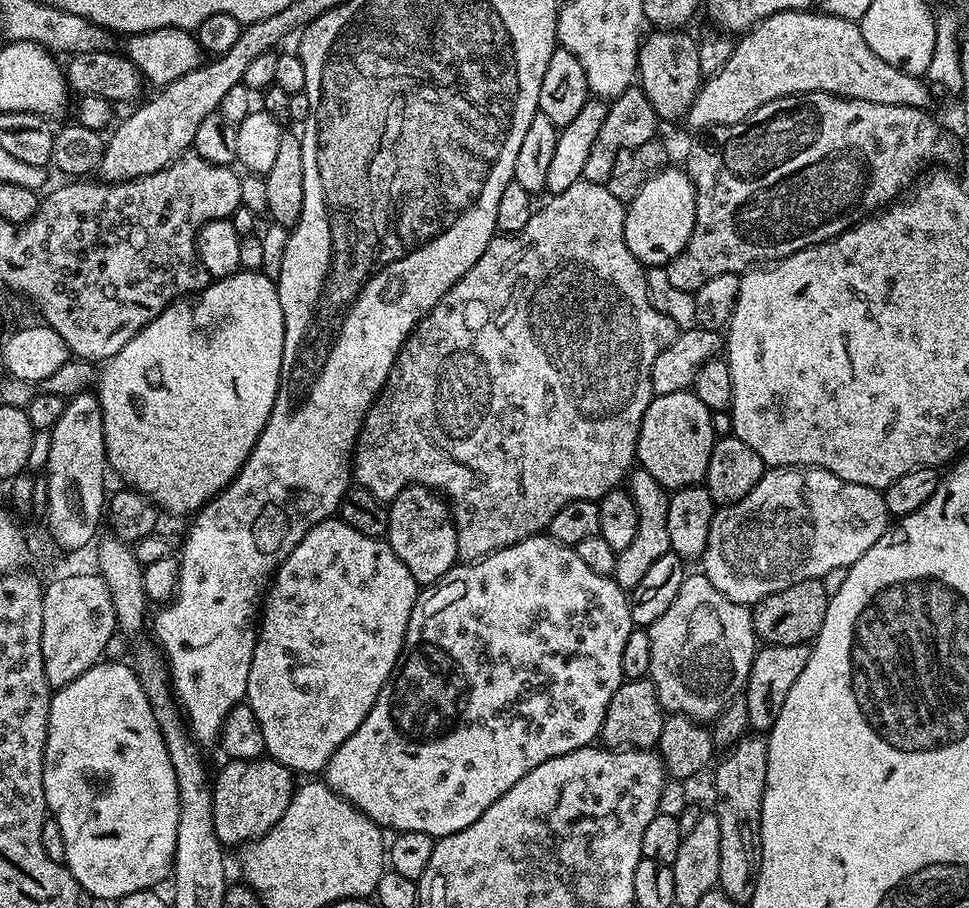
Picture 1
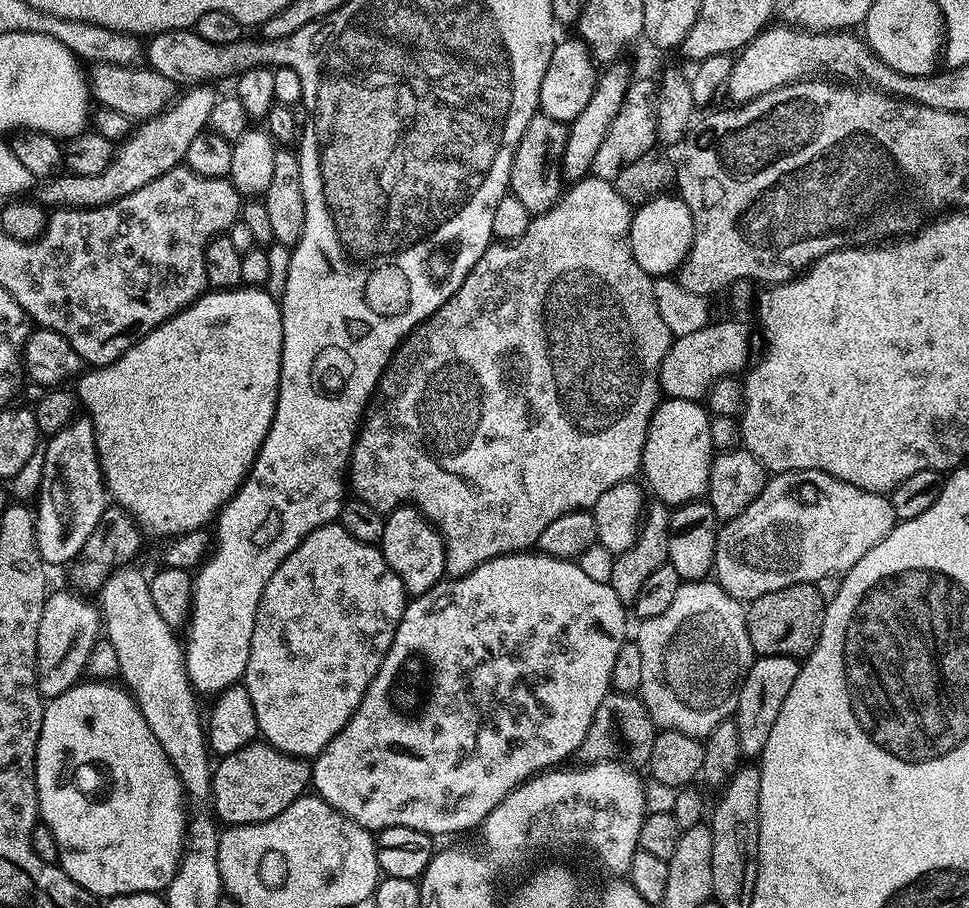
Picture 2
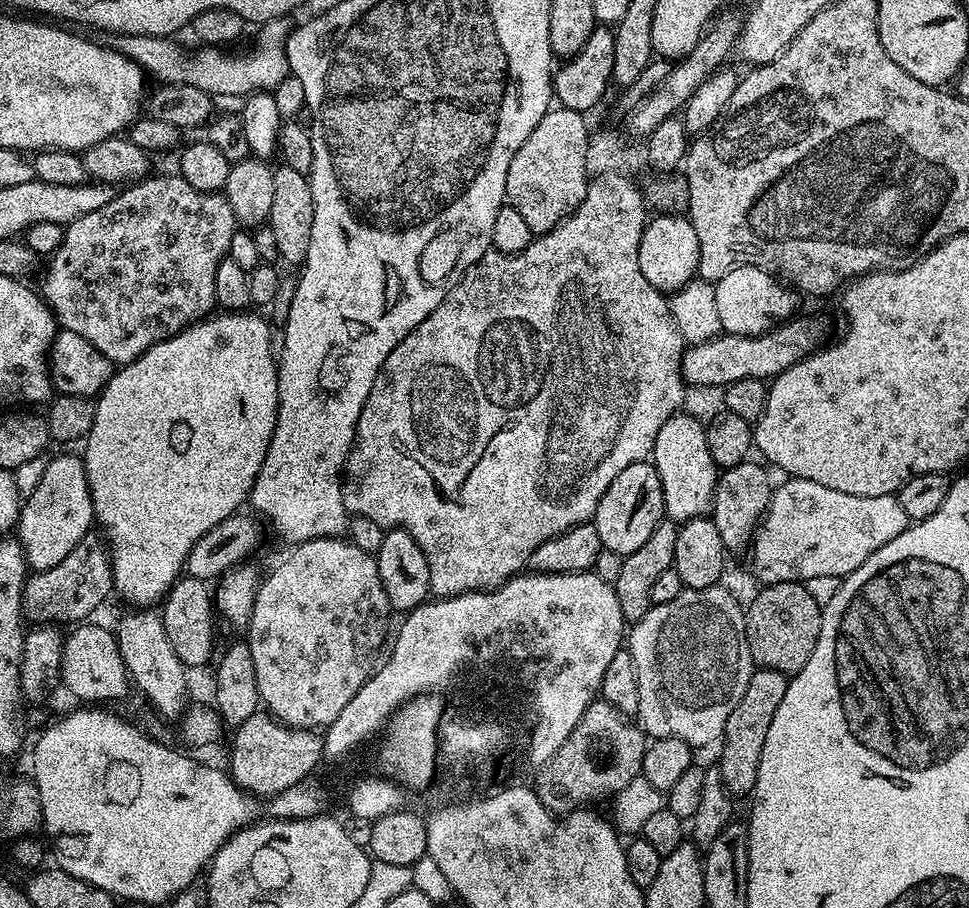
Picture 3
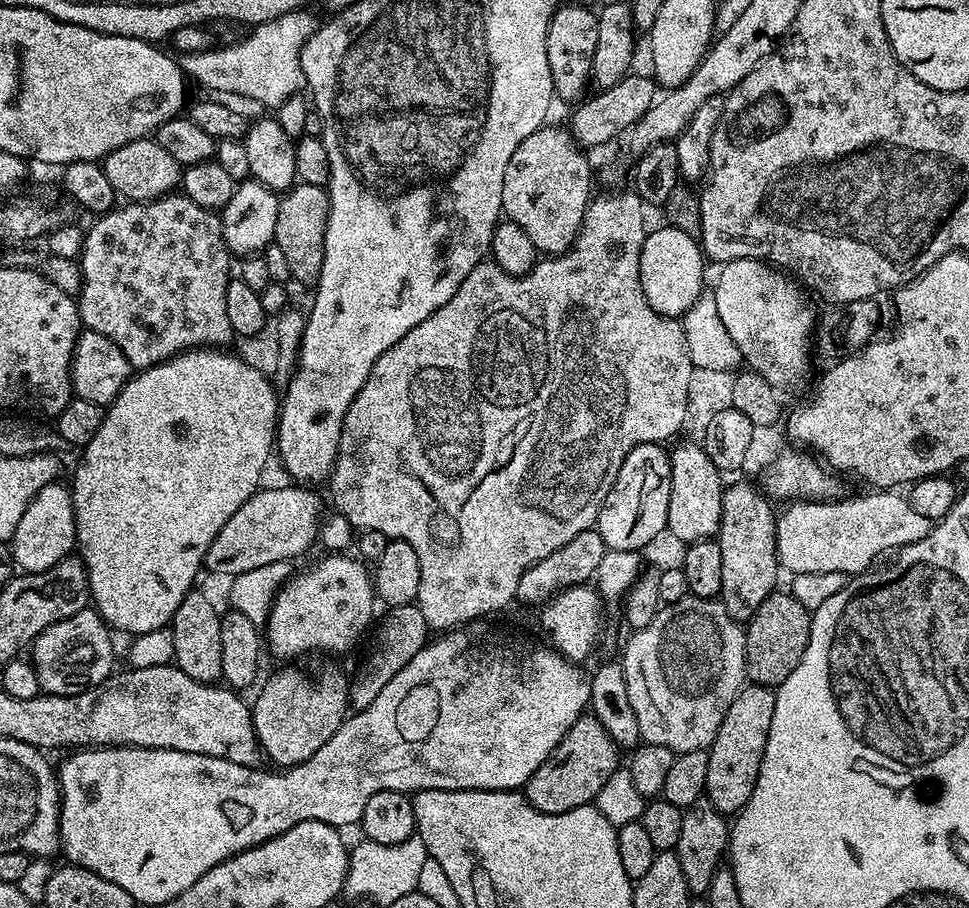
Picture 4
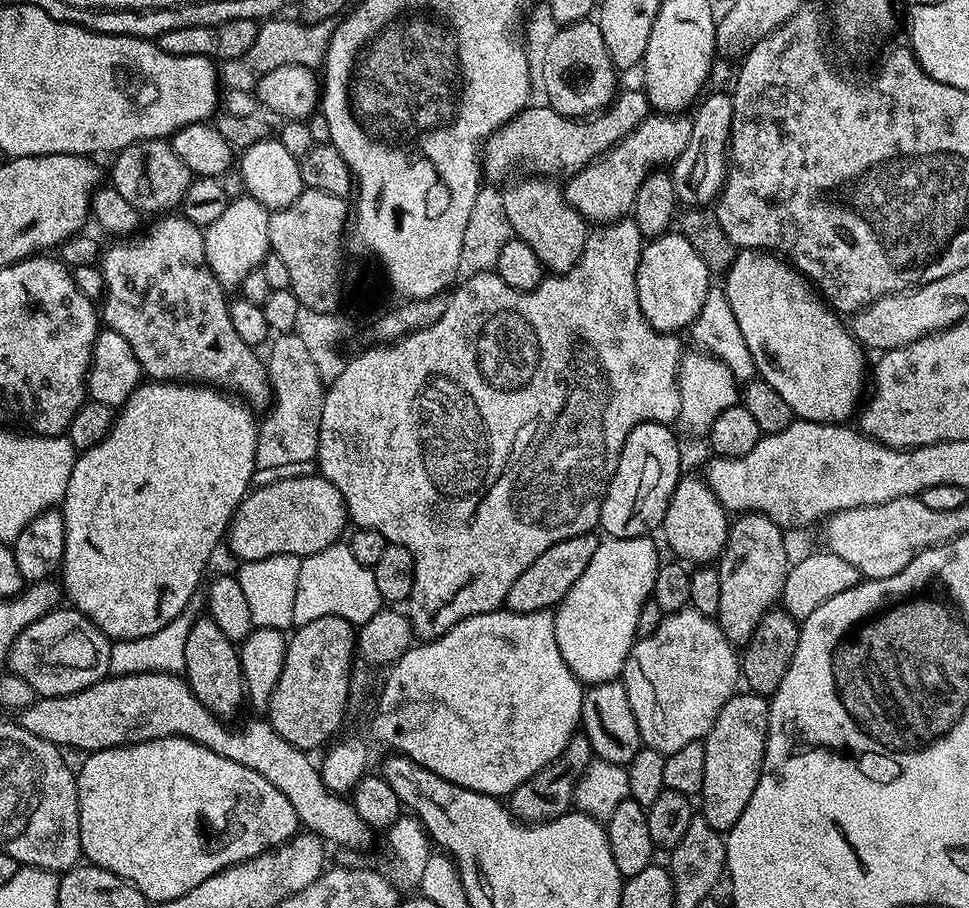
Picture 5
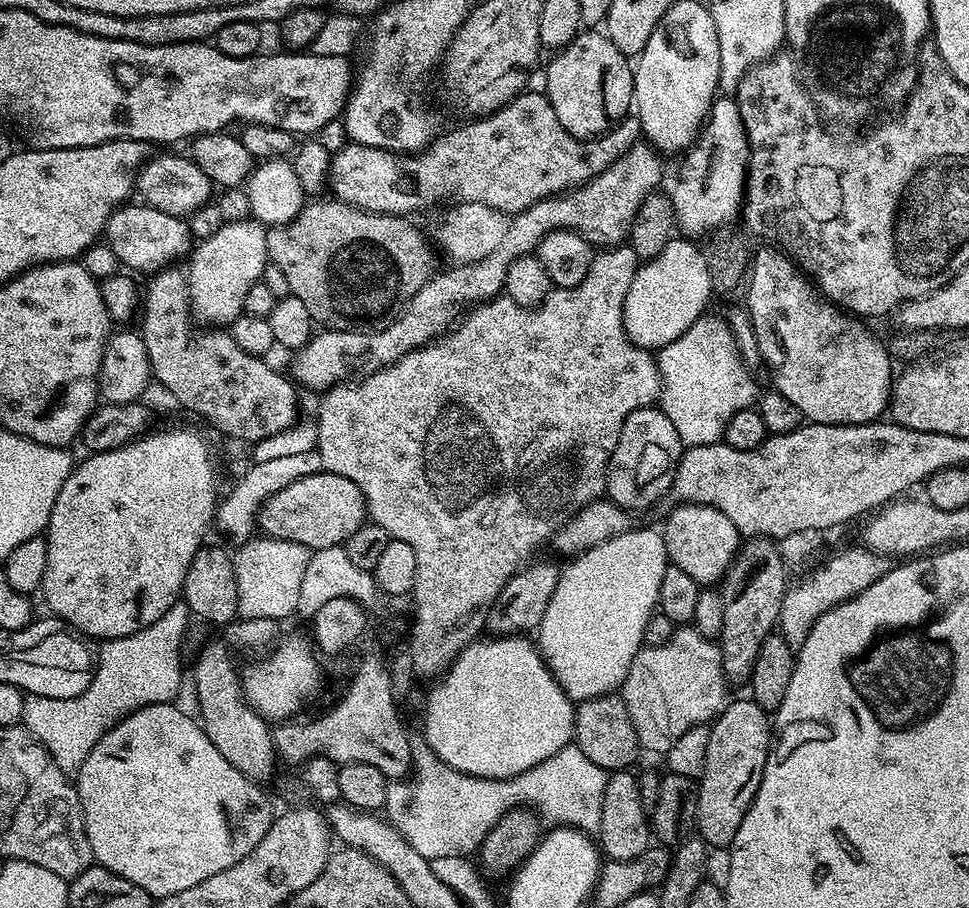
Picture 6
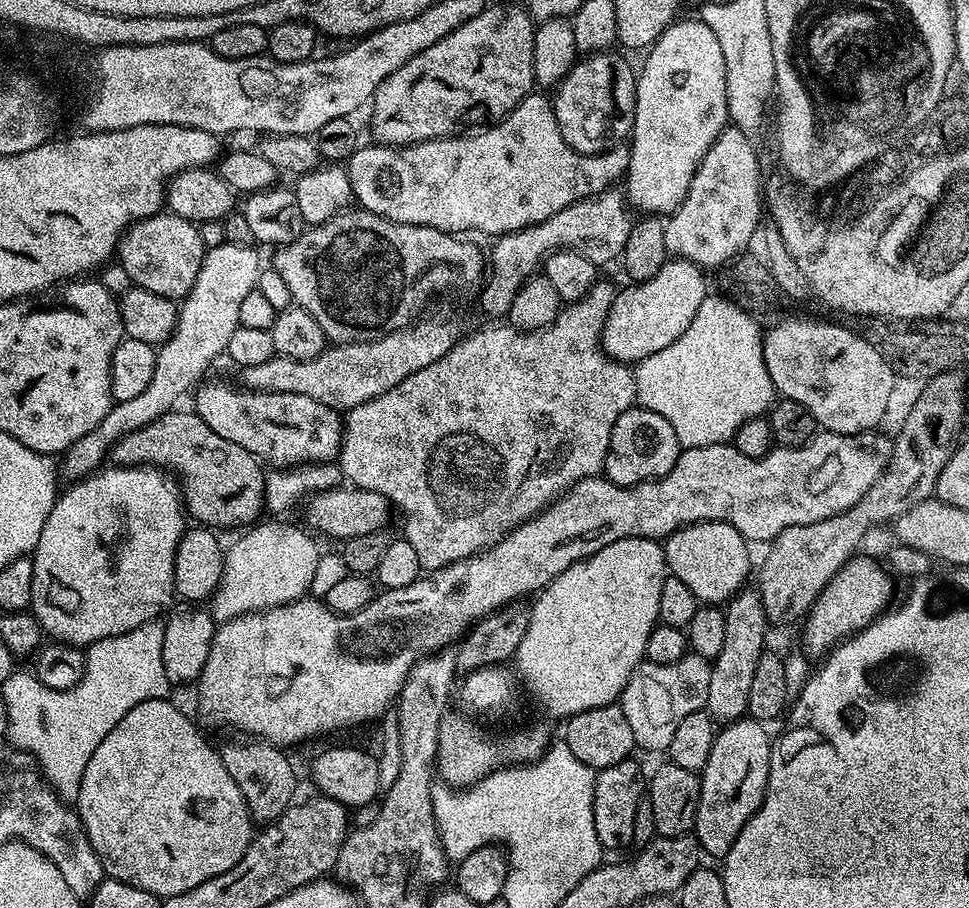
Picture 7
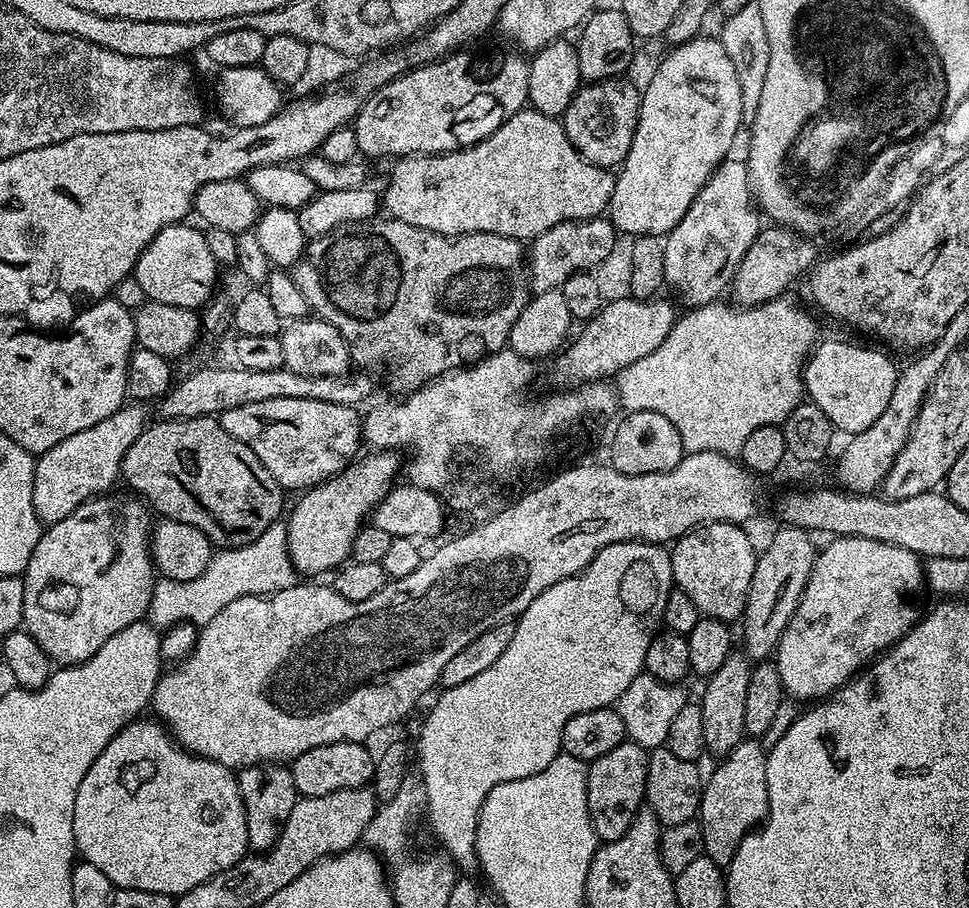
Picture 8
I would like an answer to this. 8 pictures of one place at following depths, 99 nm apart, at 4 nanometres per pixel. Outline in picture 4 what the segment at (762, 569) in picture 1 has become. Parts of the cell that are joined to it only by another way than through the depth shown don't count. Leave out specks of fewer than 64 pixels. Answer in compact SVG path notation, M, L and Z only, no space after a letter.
M872 490L869 493L869 496L852 496L849 500L789 503L776 522L776 556L781 569L798 575L826 571L859 574L869 571L879 556L887 552L895 554L932 532L934 521L918 514L907 495L896 490Z

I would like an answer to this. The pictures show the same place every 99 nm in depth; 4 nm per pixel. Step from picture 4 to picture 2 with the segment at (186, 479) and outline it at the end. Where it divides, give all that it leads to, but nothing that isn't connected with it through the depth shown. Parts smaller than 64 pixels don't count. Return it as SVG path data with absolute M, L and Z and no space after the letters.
M241 286L233 288L231 290L208 290L205 291L204 295L199 300L190 305L188 308L184 308L176 316L171 316L166 322L162 322L162 326L158 326L154 330L150 330L150 334L146 334L142 337L139 342L134 346L130 346L130 350L126 350L126 354L122 354L114 362L109 364L101 364L99 366L92 366L87 369L75 381L74 391L82 405L83 411L87 413L93 424L93 430L96 432L96 446L97 453L100 456L100 472L104 475L104 486L109 497L112 496L117 505L123 508L133 520L136 521L137 525L145 533L148 532L152 536L164 536L163 538L175 538L186 534L187 532L198 532L201 531L205 526L211 525L215 521L221 508L227 504L228 500L234 493L240 489L240 485L243 484L244 479L248 477L248 471L252 469L252 464L256 461L256 455L258 450L262 446L262 442L266 438L266 434L270 430L272 425L272 419L276 413L276 399L278 398L278 390L280 389L280 363L282 362L282 314L280 313L280 306L278 300L265 291L263 287L250 288L247 286Z

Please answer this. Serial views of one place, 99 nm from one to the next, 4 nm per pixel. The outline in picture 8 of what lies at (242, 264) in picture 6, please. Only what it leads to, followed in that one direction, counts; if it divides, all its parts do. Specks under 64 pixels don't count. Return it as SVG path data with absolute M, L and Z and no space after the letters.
M128 402L110 418L90 426L90 430L78 430L70 438L62 438L58 446L41 453L36 459L33 501L35 514L43 525L50 525L68 517L93 496L107 493L114 482L119 481L122 458L126 450L134 446L134 438L142 434L150 423L143 403Z

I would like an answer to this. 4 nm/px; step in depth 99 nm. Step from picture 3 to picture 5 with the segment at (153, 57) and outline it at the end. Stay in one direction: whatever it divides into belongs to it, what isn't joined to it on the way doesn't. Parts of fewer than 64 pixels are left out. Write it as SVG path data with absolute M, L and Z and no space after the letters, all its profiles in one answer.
M273 18L260 24L258 38L254 38L254 46L242 54L242 58L225 60L219 65L218 76L223 87L237 88L240 92L248 92L257 87L260 79L270 70L278 70L278 66L297 64L303 68L315 69L323 65L324 55L328 44L332 41L332 35L337 26L336 20L327 20L317 24L306 24L299 19L284 20L285 18Z

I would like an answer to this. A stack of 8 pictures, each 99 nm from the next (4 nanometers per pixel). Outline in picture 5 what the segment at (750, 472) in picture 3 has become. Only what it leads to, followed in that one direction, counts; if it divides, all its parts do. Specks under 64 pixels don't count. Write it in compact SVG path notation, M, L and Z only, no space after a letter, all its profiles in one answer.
M760 512L737 515L728 526L728 540L718 557L722 594L715 619L733 646L743 646L754 634L758 622L781 603L790 559L784 545L785 529Z

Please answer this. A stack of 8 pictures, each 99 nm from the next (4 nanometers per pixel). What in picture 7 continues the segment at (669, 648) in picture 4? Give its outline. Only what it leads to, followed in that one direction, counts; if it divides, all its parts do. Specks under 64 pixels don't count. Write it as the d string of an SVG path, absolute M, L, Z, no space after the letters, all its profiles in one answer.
M695 654L686 655L678 662L669 664L642 662L634 669L618 703L622 714L626 714L626 722L630 722L637 749L667 753L670 738L674 738L674 730L678 730L682 718L686 718L686 714L705 711L711 673L712 664Z

